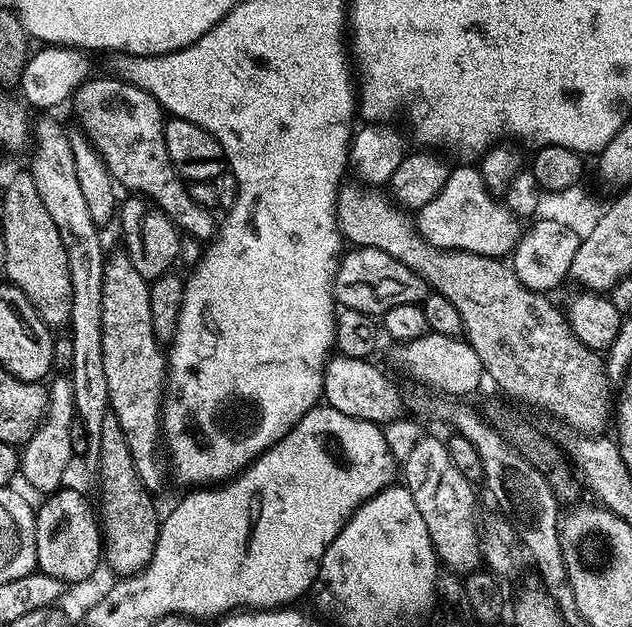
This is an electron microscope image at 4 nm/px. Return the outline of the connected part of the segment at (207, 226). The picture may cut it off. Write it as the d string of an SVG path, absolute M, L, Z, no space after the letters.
M89 78L75 91L74 104L75 112L83 122L82 129L103 155L109 174L120 189L131 188L127 190L142 194L188 237L207 242L216 235L217 220L215 224L212 209L197 206L197 202L189 198L187 184L169 162L163 133L165 113L149 92L118 78Z

